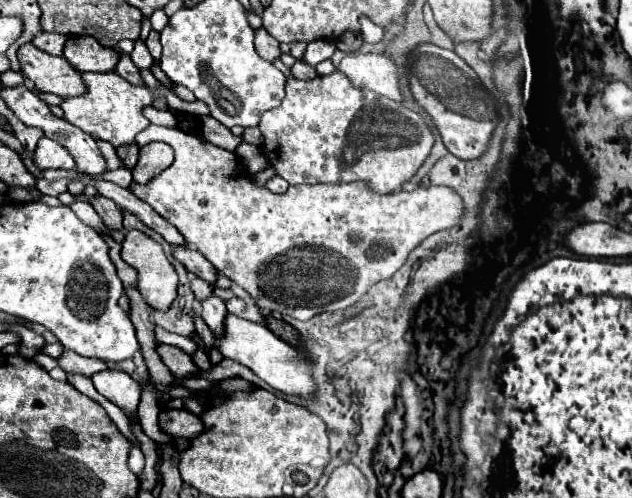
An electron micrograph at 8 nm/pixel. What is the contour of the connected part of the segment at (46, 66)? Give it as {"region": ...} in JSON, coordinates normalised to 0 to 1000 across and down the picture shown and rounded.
{"region":[[[36,88],[27,100],[27,116],[33,149],[55,169],[59,185],[81,185],[97,197],[134,185],[128,149],[100,112],[81,112],[52,88]]]}

